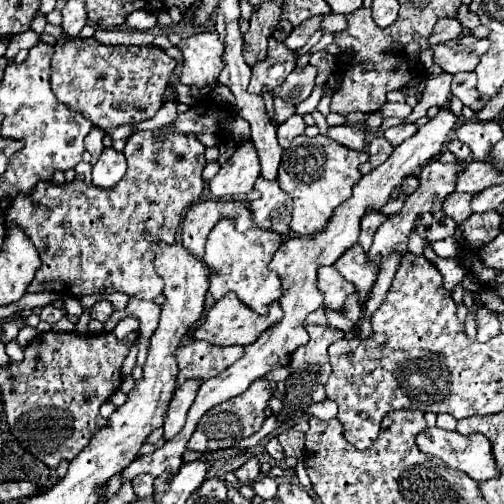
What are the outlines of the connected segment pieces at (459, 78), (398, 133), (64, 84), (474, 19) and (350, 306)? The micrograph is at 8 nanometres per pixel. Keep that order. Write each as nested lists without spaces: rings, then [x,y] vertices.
[[[475,72],[455,74],[451,92],[463,102],[463,106],[469,106],[471,110],[481,110],[489,100],[487,96],[477,92],[477,88],[475,88]]]
[[[399,124],[395,128],[387,128],[385,130],[385,138],[391,142],[391,146],[399,146],[401,142],[405,142],[407,138],[411,138],[417,132],[415,124]]]
[[[93,38],[69,42],[57,40],[51,60],[51,88],[59,102],[91,120],[93,126],[107,132],[123,124],[139,124],[153,118],[161,108],[161,98],[175,66],[177,62],[157,46],[101,46]]]
[[[462,4],[458,10],[457,20],[465,28],[473,29],[480,25],[480,20],[476,14],[473,14],[468,5]]]
[[[352,293],[347,297],[342,313],[354,324],[359,320],[361,308],[358,302],[358,296],[355,293]]]

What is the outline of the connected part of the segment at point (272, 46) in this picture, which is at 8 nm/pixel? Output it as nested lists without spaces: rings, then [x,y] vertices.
[[[271,38],[265,60],[257,62],[251,68],[251,82],[247,90],[251,94],[271,92],[273,88],[283,84],[283,80],[295,66],[297,66],[297,52],[289,50],[283,42],[275,42]]]

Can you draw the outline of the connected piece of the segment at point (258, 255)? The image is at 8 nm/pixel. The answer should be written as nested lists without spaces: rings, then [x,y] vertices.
[[[221,218],[215,228],[209,232],[205,244],[205,262],[213,270],[211,282],[211,296],[221,300],[227,292],[235,292],[243,304],[247,304],[257,314],[267,314],[267,306],[281,296],[281,280],[275,272],[267,270],[275,250],[281,244],[281,236],[275,232],[267,232],[261,228],[251,228],[247,232],[237,232],[233,228],[233,220]]]

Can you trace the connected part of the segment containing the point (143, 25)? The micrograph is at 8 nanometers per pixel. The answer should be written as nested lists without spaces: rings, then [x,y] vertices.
[[[137,10],[127,16],[125,24],[128,28],[139,31],[147,31],[157,25],[157,18],[153,12],[147,10]]]

